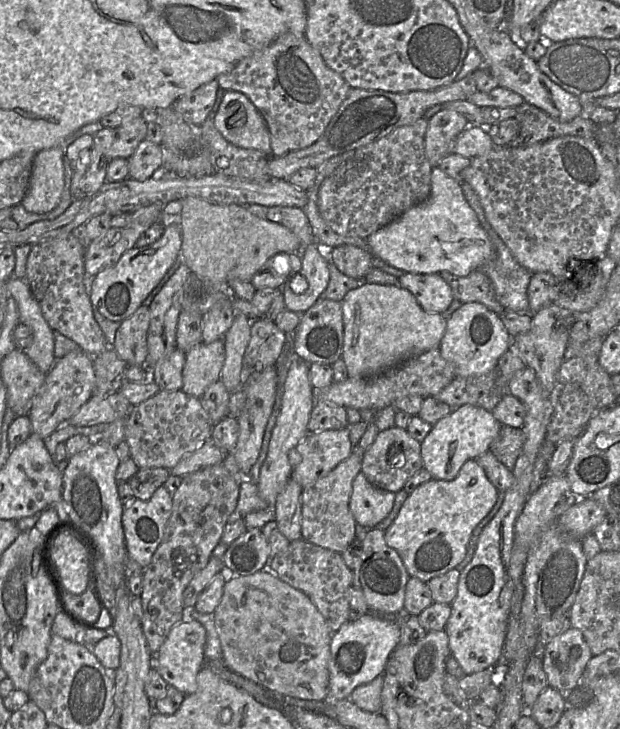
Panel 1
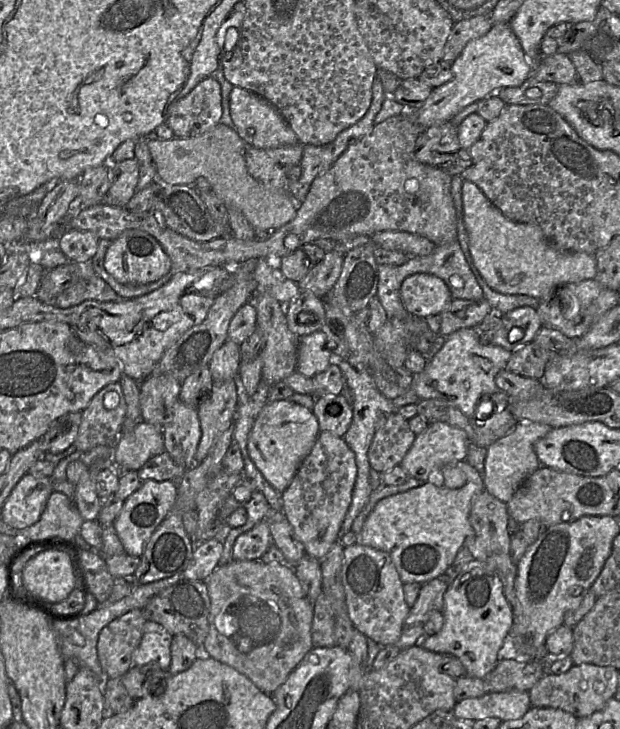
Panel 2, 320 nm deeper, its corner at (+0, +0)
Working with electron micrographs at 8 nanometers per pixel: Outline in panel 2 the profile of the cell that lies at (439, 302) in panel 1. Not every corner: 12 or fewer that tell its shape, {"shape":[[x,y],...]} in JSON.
{"shape":[[406,277],[405,309],[420,318],[440,315],[454,299],[441,278]]}

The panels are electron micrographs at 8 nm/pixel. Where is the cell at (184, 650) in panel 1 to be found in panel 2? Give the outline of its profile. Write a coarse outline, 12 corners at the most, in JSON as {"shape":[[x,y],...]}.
{"shape":[[146,621],[133,665],[168,671],[173,635]]}

